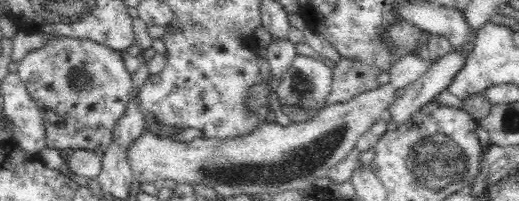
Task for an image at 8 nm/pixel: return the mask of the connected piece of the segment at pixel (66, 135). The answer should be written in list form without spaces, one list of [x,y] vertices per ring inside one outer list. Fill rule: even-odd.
[[[57,36],[49,38],[45,46],[29,51],[18,64],[16,74],[25,84],[43,119],[46,148],[57,151],[67,148],[85,149],[103,154],[113,141],[113,130],[119,118],[125,114],[132,90],[132,76],[129,75],[120,51],[91,39]]]

